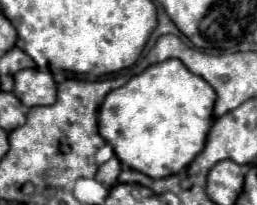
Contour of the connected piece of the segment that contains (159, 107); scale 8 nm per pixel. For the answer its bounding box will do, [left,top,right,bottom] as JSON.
[99,60,215,178]

